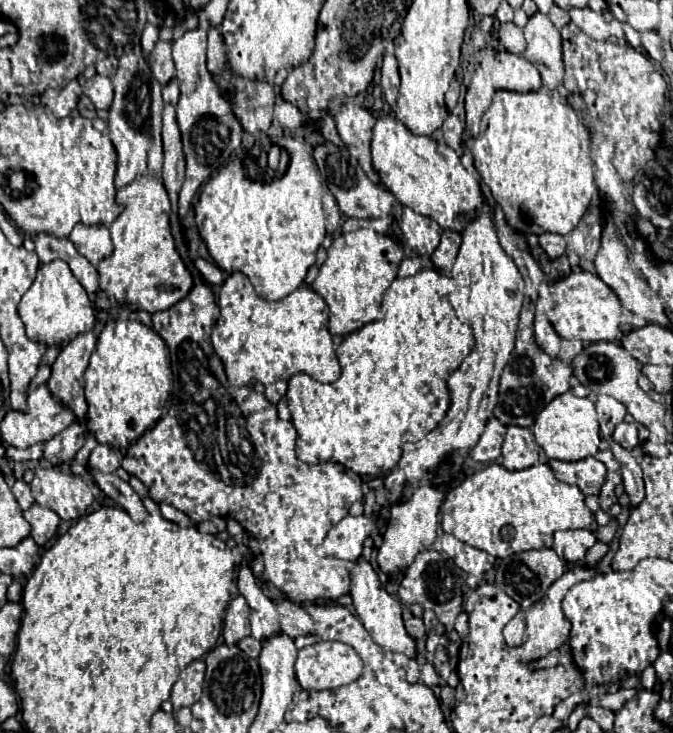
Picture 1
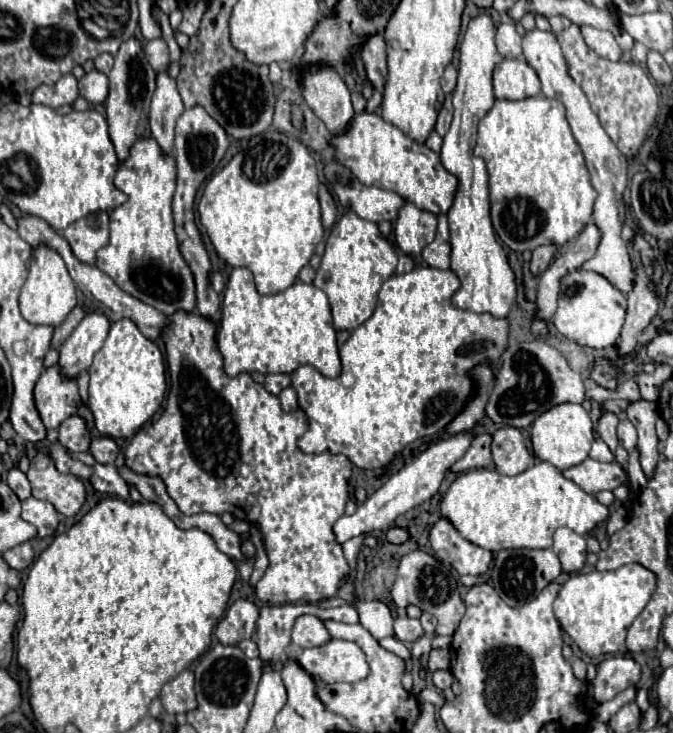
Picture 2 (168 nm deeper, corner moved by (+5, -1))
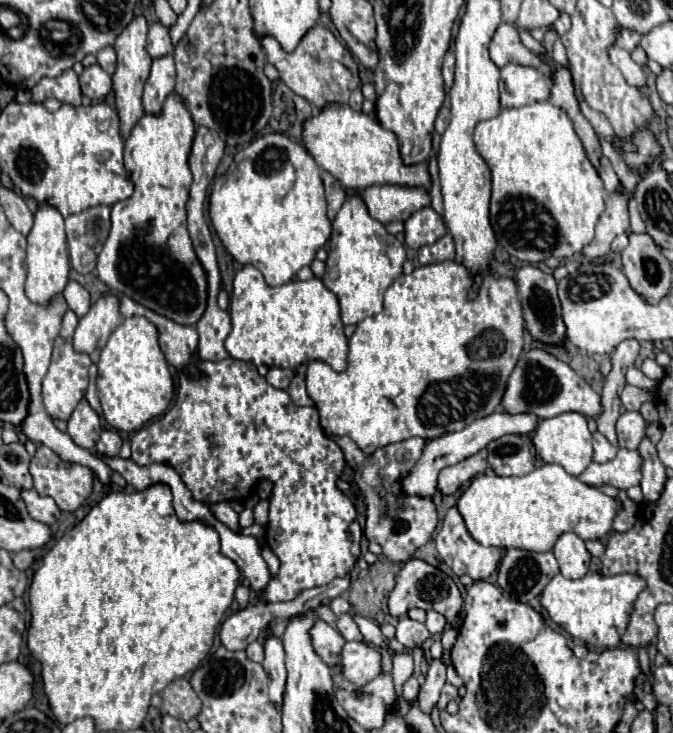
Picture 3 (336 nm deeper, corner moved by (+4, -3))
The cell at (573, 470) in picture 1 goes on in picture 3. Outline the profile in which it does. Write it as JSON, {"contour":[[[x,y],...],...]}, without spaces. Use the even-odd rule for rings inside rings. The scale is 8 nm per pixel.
{"contour":[[[618,449],[616,459],[608,463],[590,463],[588,469],[578,477],[580,481],[600,487],[600,485],[614,485],[618,489],[630,489],[640,485],[642,479],[642,457],[638,451]]]}

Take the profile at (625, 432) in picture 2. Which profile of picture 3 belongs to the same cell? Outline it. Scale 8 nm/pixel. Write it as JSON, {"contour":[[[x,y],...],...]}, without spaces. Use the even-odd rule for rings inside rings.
{"contour":[[[626,411],[618,417],[616,421],[616,431],[618,431],[618,447],[626,447],[626,449],[638,449],[642,437],[644,437],[644,429],[646,429],[646,421],[638,411]]]}

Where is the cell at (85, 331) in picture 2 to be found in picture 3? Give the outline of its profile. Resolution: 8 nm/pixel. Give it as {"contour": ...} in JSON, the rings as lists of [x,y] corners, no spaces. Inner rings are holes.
{"contour":[[[106,293],[102,295],[92,307],[90,311],[80,317],[80,323],[74,331],[74,349],[76,351],[96,351],[102,349],[112,333],[112,329],[116,329],[120,325],[120,321],[124,321],[124,317],[120,315],[120,299],[114,293]]]}

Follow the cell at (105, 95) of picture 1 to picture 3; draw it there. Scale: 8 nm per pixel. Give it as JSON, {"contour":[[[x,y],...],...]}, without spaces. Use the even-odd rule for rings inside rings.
{"contour":[[[94,63],[90,67],[84,67],[84,71],[80,73],[80,87],[82,93],[92,101],[102,101],[112,89],[112,77],[98,63]]]}

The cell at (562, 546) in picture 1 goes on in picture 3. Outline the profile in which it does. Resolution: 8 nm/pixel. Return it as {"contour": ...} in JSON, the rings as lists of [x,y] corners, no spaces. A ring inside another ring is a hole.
{"contour":[[[564,533],[556,545],[554,555],[560,565],[560,573],[568,579],[580,579],[588,573],[590,553],[584,547],[584,541],[576,533]]]}

